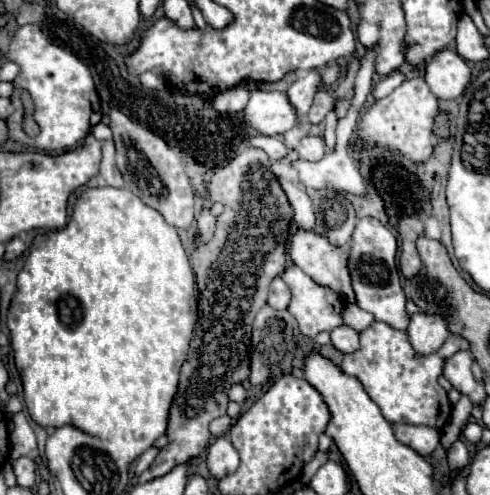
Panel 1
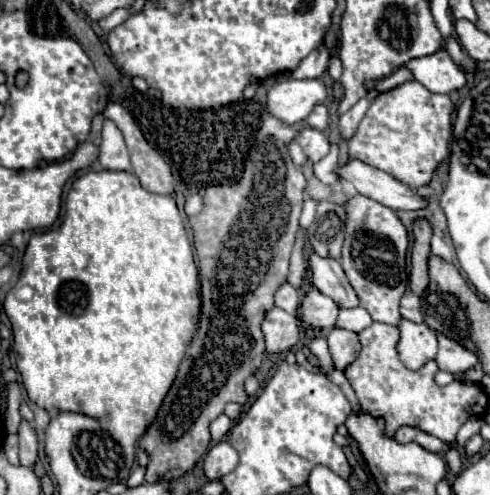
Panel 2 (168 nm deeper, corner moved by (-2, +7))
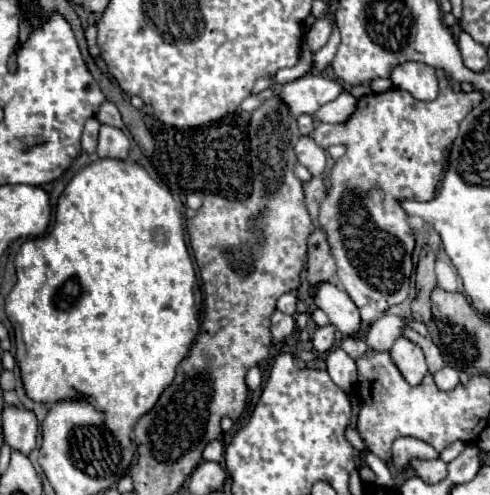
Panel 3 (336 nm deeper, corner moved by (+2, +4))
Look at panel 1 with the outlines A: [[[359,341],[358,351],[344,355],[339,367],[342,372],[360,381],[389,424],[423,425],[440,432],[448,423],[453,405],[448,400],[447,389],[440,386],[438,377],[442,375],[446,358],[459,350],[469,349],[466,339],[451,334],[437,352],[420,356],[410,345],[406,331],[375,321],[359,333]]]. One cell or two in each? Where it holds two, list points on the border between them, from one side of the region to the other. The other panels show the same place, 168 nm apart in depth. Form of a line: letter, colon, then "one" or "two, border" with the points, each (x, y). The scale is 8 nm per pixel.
A: one

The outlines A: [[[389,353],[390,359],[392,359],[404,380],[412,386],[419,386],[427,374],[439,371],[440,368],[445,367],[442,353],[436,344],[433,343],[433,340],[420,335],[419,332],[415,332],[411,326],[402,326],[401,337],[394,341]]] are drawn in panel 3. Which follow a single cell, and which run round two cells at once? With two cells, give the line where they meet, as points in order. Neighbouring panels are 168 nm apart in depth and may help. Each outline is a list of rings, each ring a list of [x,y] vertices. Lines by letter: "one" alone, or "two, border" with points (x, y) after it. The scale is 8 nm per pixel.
A: two, border (401, 337), (410, 339), (421, 350), (429, 372)

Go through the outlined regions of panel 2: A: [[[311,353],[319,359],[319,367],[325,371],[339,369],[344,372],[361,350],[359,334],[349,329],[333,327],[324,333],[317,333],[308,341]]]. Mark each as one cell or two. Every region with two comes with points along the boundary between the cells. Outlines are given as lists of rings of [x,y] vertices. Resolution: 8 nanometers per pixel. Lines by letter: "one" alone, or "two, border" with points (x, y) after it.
A: two, border (326, 334), (328, 352), (335, 368)

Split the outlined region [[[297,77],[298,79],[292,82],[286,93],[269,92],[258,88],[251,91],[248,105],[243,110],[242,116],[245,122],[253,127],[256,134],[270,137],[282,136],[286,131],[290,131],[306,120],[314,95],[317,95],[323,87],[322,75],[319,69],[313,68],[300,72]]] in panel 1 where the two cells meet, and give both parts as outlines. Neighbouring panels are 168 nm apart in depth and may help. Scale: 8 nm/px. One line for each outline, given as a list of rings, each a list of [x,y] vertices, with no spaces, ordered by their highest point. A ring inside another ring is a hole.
[[[316,68],[300,72],[297,77],[285,94],[289,96],[294,109],[297,109],[298,119],[302,123],[312,107],[314,95],[322,89],[323,82],[321,71]]]
[[[258,88],[251,91],[242,116],[256,134],[270,137],[282,136],[286,131],[301,124],[297,109],[290,103],[288,95]]]

